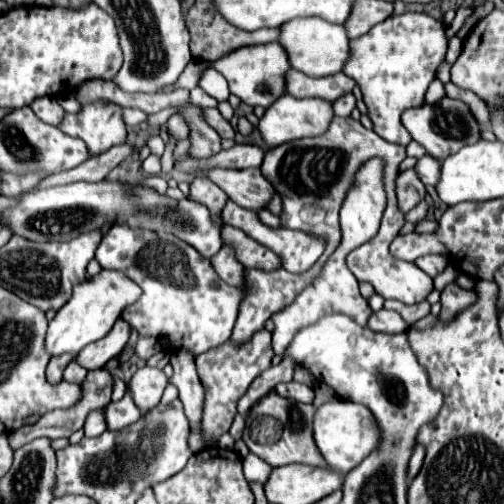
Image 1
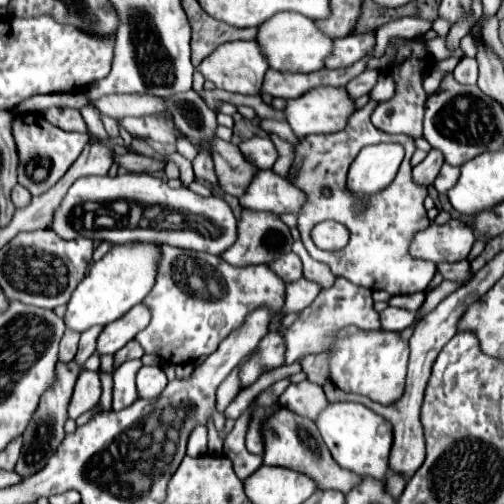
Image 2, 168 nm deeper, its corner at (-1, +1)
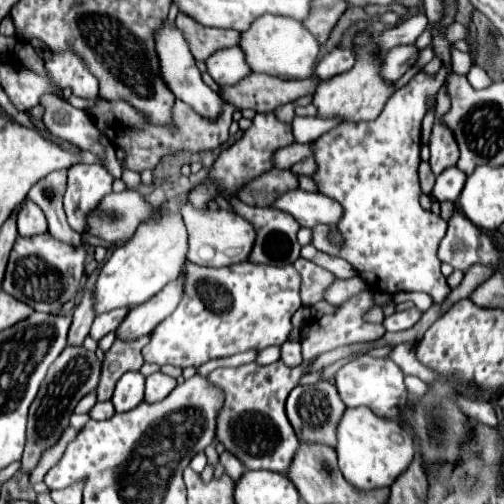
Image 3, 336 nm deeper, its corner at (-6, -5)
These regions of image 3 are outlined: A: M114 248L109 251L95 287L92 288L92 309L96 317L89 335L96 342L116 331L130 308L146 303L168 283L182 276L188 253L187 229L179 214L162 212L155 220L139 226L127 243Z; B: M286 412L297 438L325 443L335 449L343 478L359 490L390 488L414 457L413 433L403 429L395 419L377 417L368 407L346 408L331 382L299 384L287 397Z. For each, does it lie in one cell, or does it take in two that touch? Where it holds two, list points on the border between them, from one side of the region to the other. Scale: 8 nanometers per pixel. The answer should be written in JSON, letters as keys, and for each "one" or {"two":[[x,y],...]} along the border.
{"A":{"two":[[129,309],[122,307],[108,310],[96,316]]},"B":{"two":[[345,407],[335,428],[334,447]]}}

